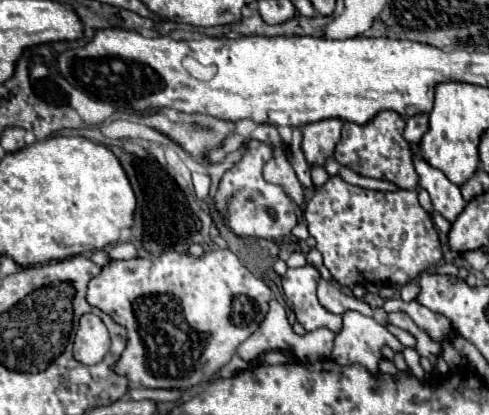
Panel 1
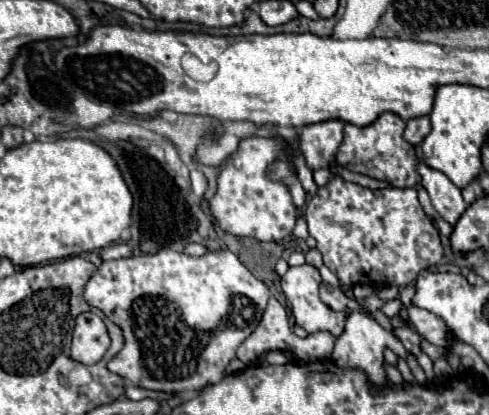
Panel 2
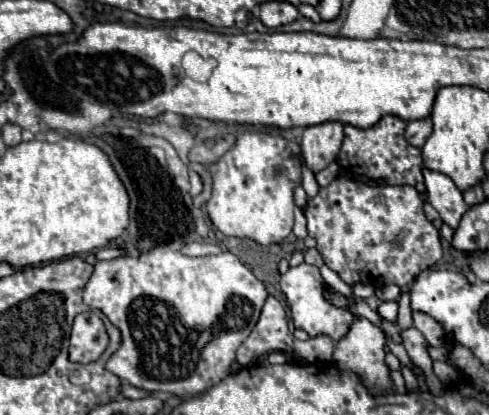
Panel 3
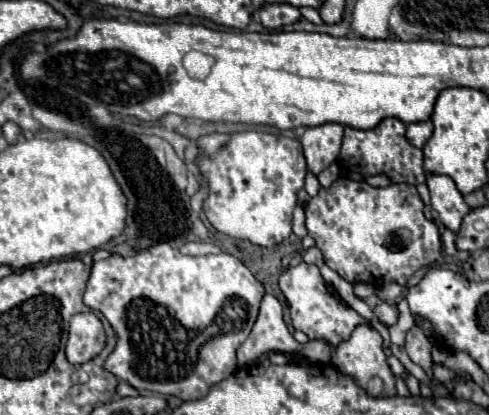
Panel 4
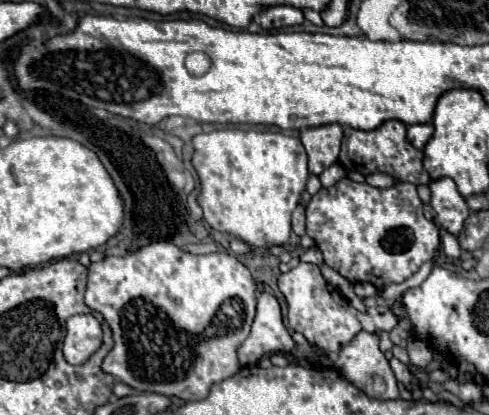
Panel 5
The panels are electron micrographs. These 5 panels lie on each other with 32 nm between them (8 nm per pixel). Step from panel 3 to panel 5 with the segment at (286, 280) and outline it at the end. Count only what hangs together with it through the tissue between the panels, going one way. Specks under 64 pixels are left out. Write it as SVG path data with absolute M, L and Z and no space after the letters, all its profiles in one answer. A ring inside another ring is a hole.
M300 262L286 274L280 274L278 288L288 302L288 324L306 336L310 344L320 348L328 356L336 356L340 348L356 338L358 332L372 332L380 336L382 332L390 332L396 326L396 318L386 304L368 308L360 312L344 301L341 296L334 297L326 280L320 274L316 264Z

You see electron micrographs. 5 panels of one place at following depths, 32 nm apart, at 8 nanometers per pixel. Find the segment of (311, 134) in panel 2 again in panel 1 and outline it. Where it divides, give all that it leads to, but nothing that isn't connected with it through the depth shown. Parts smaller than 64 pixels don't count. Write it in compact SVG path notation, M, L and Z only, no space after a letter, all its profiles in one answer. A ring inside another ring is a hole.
M330 118L302 126L302 152L310 166L324 166L340 142L342 120Z

